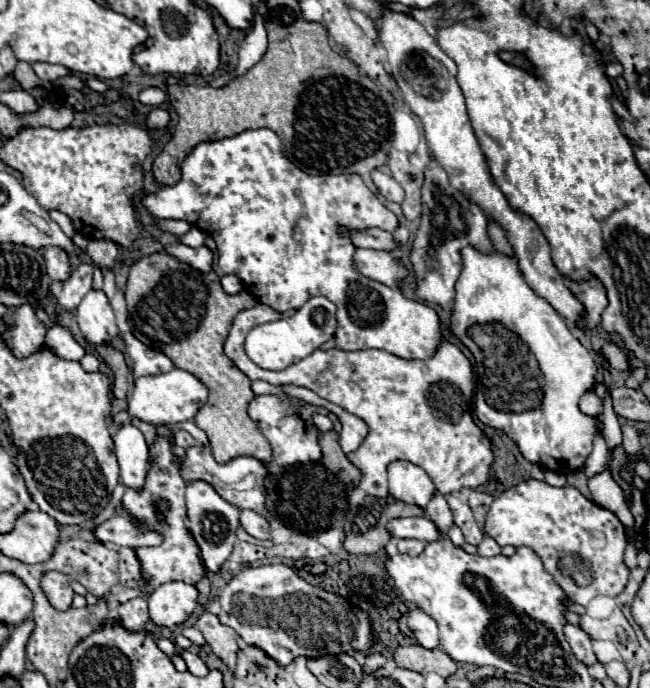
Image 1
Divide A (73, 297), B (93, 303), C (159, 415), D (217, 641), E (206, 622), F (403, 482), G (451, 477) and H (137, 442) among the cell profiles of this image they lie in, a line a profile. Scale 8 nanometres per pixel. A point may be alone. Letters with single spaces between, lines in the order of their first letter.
A
B
C
D E
F
G
H

